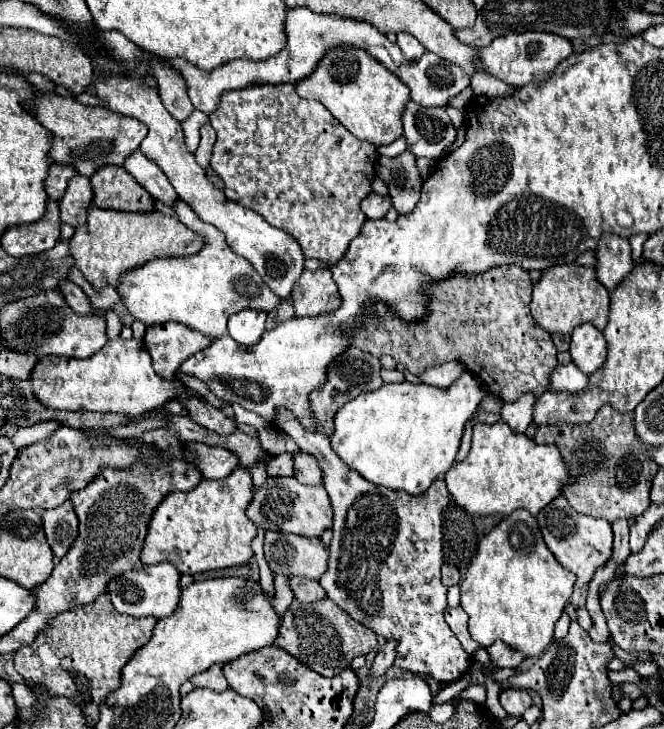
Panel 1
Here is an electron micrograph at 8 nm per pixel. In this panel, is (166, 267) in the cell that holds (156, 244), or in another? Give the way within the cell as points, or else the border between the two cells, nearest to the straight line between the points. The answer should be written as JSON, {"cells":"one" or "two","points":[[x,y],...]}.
{"cells":"two","points":[[126,274],[127,272],[133,271],[137,268],[141,268],[141,266],[147,265],[150,261],[156,259],[177,259],[194,256],[201,248]]}

